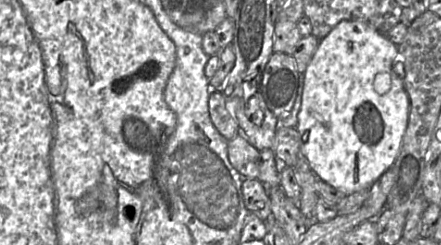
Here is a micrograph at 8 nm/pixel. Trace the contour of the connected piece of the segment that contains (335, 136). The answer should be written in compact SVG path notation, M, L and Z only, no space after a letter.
M342 20L327 36L319 41L318 47L303 73L304 86L296 126L296 130L300 135L300 152L307 159L310 168L318 179L346 195L369 189L383 173L393 166L399 153L408 124L410 103L403 79L392 69L392 65L397 59L399 59L397 46L389 41L383 33L376 31L367 23L359 20Z

